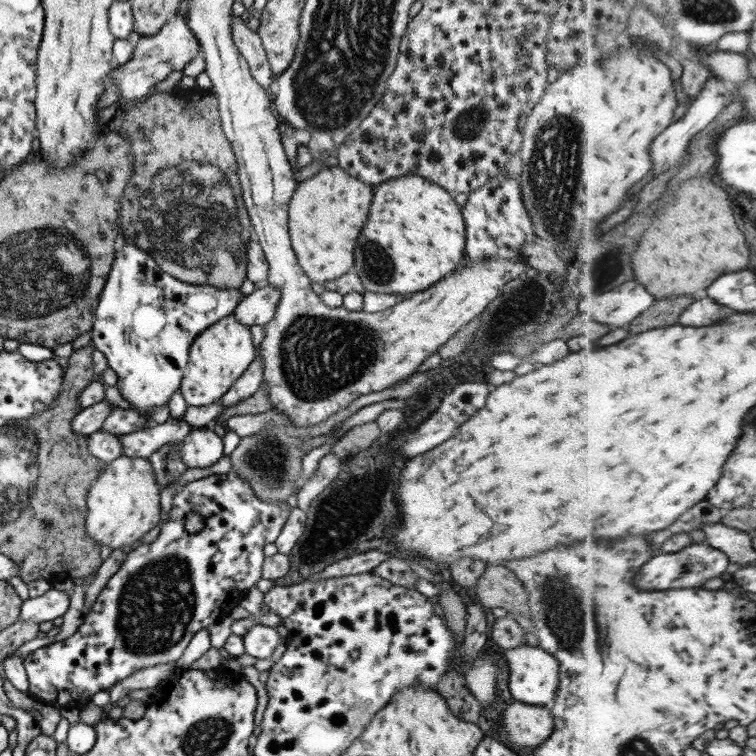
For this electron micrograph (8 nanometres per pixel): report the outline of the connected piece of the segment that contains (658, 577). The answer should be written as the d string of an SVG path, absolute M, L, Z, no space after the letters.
M707 541L693 543L674 553L659 553L655 560L647 562L643 570L639 572L639 578L635 578L635 584L645 590L671 590L683 588L702 587L707 580L723 576L723 572L729 568L730 555L722 550L717 550Z

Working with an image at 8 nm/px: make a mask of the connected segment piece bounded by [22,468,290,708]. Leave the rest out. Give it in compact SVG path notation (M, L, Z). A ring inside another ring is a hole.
M229 468L227 474L211 474L205 478L191 481L187 485L180 486L179 490L172 497L171 510L167 512L165 520L157 537L152 542L141 543L133 550L124 554L123 561L119 566L119 569L109 577L105 586L99 590L97 598L89 608L89 612L82 615L82 622L77 627L76 631L68 638L60 641L55 641L37 648L27 656L22 658L24 671L26 672L26 679L28 682L27 693L33 698L40 700L41 702L49 703L55 706L68 708L78 708L83 706L89 698L95 692L99 690L106 690L113 685L117 684L119 680L127 678L133 671L140 668L147 668L148 666L155 666L156 664L165 664L168 662L175 662L189 639L195 632L201 630L201 628L208 628L214 624L214 622L220 620L223 616L227 615L229 610L237 605L237 602L243 599L244 592L253 586L260 578L262 571L262 562L264 561L262 548L265 544L271 544L276 539L276 536L280 533L281 528L284 526L286 519L288 518L288 512L290 508L285 503L275 504L273 501L265 502L253 494L253 490L247 486L247 482L239 476L235 476L235 472L231 472ZM189 512L195 512L195 514L201 514L203 518L203 529L201 532L195 534L185 533L183 529L183 518L189 514Z

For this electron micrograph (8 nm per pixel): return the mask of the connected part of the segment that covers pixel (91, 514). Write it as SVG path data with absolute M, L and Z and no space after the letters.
M121 455L107 463L103 473L89 487L83 530L97 546L103 544L111 550L127 546L159 522L160 492L147 459Z

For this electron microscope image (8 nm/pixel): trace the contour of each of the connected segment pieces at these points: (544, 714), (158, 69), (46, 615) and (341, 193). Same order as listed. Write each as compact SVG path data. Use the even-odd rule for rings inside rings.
M514 700L513 703L507 705L501 714L501 721L497 722L498 734L507 738L513 746L539 746L545 741L553 731L552 713L549 706L526 705Z
M183 14L171 17L153 36L136 36L134 38L131 58L108 72L108 78L118 86L120 96L118 100L121 102L139 101L147 97L154 92L153 86L157 82L165 80L171 72L181 71L199 52L199 44L195 42L195 36L191 34L191 30L188 30L186 17Z
M49 589L42 596L29 598L21 603L18 620L39 624L62 616L67 610L67 594Z
M332 166L320 169L310 178L296 183L293 194L288 202L288 235L291 250L296 256L301 270L315 282L334 281L347 270L353 269L355 247L360 230L367 220L373 188L353 178L341 167Z

